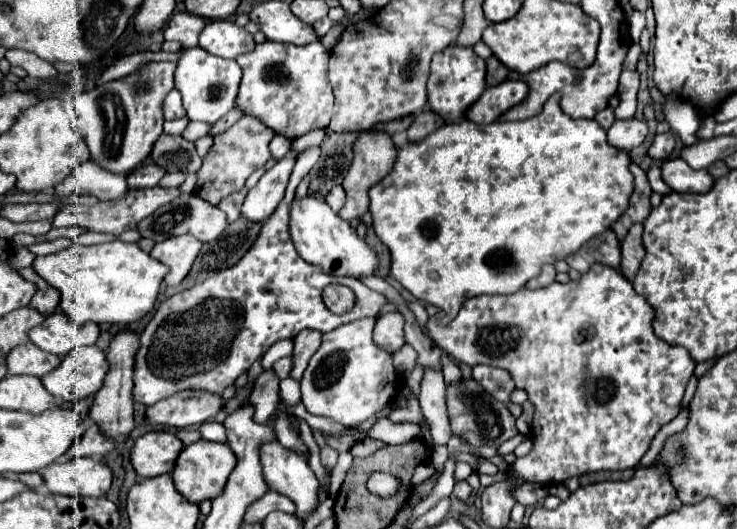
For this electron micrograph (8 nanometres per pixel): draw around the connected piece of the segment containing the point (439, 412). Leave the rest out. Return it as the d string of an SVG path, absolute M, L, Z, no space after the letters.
M425 369L423 381L421 381L421 393L419 393L421 411L427 417L431 425L431 437L433 443L439 447L447 443L451 435L451 421L447 413L447 401L445 401L445 383L441 371Z

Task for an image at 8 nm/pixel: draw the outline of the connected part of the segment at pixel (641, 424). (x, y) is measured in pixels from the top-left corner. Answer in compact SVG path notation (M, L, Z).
M595 263L595 267L591 267L591 271L581 275L579 281L569 281L567 285L551 283L549 287L535 289L535 291L521 289L521 291L515 291L511 295L477 295L477 297L471 297L463 303L459 315L449 323L443 323L443 313L441 311L431 315L429 321L427 321L427 329L429 329L431 341L437 347L441 347L443 351L447 351L453 359L457 359L461 363L467 363L471 367L483 363L483 365L507 369L511 373L515 385L519 389L527 391L529 401L535 403L535 417L533 417L533 425L531 425L533 427L533 449L529 451L529 455L517 457L517 461L511 465L511 471L523 481L549 485L549 483L563 483L569 477L577 477L577 475L583 475L583 473L589 473L589 471L623 471L623 469L637 467L641 457L651 447L651 441L659 433L659 429L663 425L667 425L671 419L677 417L679 409L681 409L683 395L685 395L687 381L689 381L689 377L693 375L693 369L695 369L695 361L691 359L691 355L683 347L671 345L671 343L659 339L653 331L653 319L655 319L653 307L641 295L635 293L635 289L621 275L621 271L611 269L607 265Z

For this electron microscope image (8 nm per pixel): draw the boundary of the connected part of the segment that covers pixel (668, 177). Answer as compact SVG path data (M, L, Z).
M683 159L665 161L661 171L663 181L677 193L707 193L715 183L707 169L695 171Z

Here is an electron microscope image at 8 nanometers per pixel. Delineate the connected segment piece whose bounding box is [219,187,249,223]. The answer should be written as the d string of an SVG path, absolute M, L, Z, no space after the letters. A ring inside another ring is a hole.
M243 187L241 191L235 191L235 193L227 195L227 199L223 199L223 203L219 203L221 211L227 213L227 221L229 223L233 223L233 221L237 221L241 217L241 205L243 205L243 201L247 197L247 191L249 189Z

